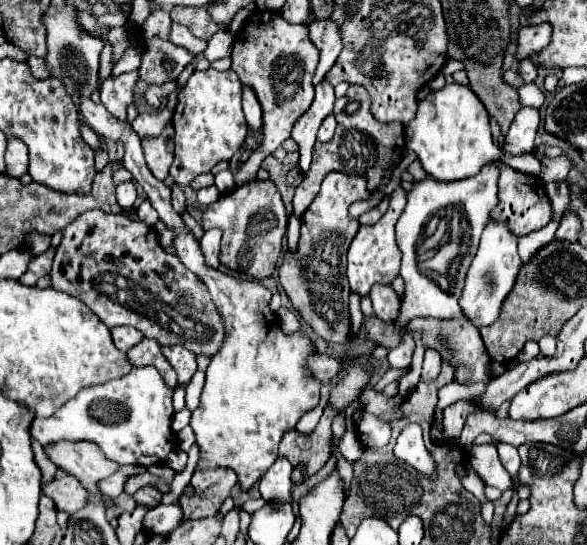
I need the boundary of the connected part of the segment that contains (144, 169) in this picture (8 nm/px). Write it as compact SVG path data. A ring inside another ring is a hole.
M81 97L81 111L95 133L113 139L115 143L123 143L125 169L129 169L133 179L145 189L147 199L159 213L159 219L177 233L173 241L177 257L207 285L213 303L223 317L227 339L207 367L207 381L201 393L201 403L191 415L191 427L195 431L197 445L201 447L199 467L231 467L237 471L241 487L249 489L275 463L283 433L293 429L307 411L319 405L321 381L317 381L307 369L307 359L317 351L315 343L303 331L285 335L279 323L273 317L267 317L271 311L271 291L267 287L257 281L239 281L237 277L221 273L205 263L197 237L171 207L171 189L151 175L143 157L141 137L129 121L115 119L103 105L93 103L89 97Z

